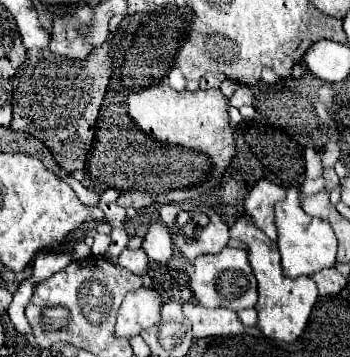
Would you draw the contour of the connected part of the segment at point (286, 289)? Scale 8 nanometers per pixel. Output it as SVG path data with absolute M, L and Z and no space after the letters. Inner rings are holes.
M242 215L232 227L230 227L230 235L234 239L240 239L246 249L248 249L248 259L252 265L252 271L258 277L258 293L260 299L256 303L256 311L258 311L258 329L268 337L268 339L280 339L280 341L296 341L310 317L310 311L318 299L318 291L316 285L310 277L296 277L296 279L288 279L282 273L282 265L280 265L280 253L274 241L270 241L266 237L266 233L262 233L246 215ZM282 279L282 281L278 281ZM304 301L306 301L306 311L304 311Z

